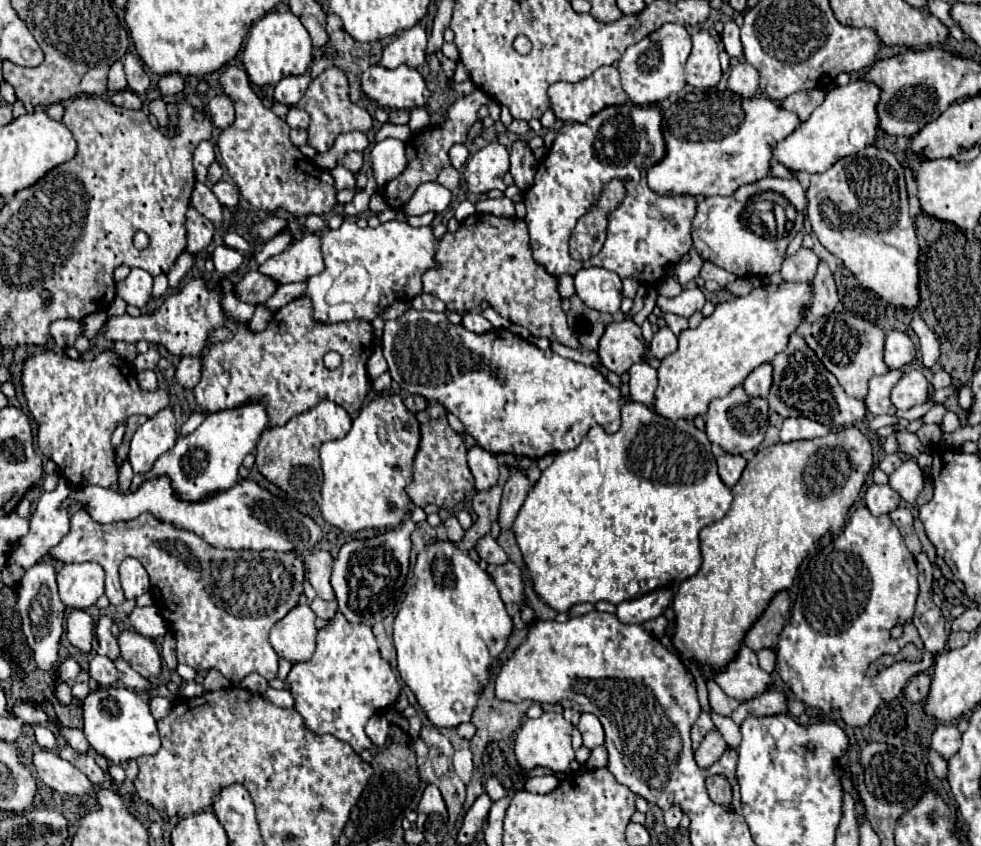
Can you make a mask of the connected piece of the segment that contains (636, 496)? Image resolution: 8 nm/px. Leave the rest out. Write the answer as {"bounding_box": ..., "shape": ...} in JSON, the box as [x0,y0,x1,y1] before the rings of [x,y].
{"bounding_box":[511,402,731,612],"shape":[[[629,402],[621,408],[621,428],[615,434],[607,434],[601,426],[593,426],[583,442],[569,450],[569,452],[561,452],[555,456],[555,462],[541,472],[541,478],[535,482],[535,486],[531,488],[531,496],[527,496],[523,510],[519,512],[519,520],[515,518],[511,530],[515,532],[515,540],[517,546],[521,548],[523,554],[523,562],[529,570],[531,582],[533,582],[533,590],[539,594],[539,598],[549,604],[553,610],[557,612],[567,612],[571,606],[575,604],[583,604],[583,602],[599,602],[599,600],[607,600],[613,604],[621,604],[625,602],[629,596],[625,592],[629,580],[637,580],[639,582],[639,596],[655,590],[655,588],[663,588],[663,586],[677,586],[679,582],[691,578],[699,566],[701,566],[701,542],[699,542],[699,532],[701,528],[721,520],[729,506],[731,506],[731,490],[721,482],[719,474],[717,474],[717,464],[711,452],[711,442],[707,440],[707,434],[703,430],[699,430],[691,420],[669,420],[659,416],[657,412],[653,412],[649,406],[639,404],[639,402]]]}

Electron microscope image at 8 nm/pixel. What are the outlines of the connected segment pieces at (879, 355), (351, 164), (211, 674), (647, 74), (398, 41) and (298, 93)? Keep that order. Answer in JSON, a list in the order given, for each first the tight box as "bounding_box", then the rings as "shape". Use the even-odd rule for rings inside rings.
[{"bounding_box":[805,314,889,400],"shape":[[[829,314],[813,320],[805,330],[805,342],[815,350],[815,356],[823,362],[823,366],[839,380],[839,384],[847,390],[849,396],[863,400],[867,394],[867,380],[875,374],[887,374],[889,368],[883,362],[883,342],[885,332],[861,318],[849,314]]]},{"bounding_box":[339,152,363,174],"shape":[[[347,152],[341,160],[339,160],[341,166],[345,166],[347,170],[351,170],[353,174],[361,170],[363,166],[363,152]]]},{"bounding_box":[203,670,231,690],"shape":[[[209,670],[207,676],[205,676],[203,686],[205,686],[205,690],[217,690],[217,688],[227,688],[227,686],[231,686],[231,684],[229,684],[229,680],[225,680],[225,678],[221,676],[221,672]]]},{"bounding_box":[617,24,691,106],"shape":[[[663,24],[657,32],[643,38],[641,42],[629,46],[617,62],[623,90],[629,100],[639,106],[649,106],[661,102],[671,94],[679,92],[685,82],[685,62],[691,52],[691,38],[681,24]]]},{"bounding_box":[381,26,427,68],"shape":[[[413,26],[405,32],[401,32],[389,46],[383,48],[381,66],[383,68],[397,68],[401,64],[407,64],[411,68],[419,68],[425,64],[427,56],[427,32],[423,26]]]},{"bounding_box":[273,72,311,108],"shape":[[[309,72],[303,76],[287,76],[273,88],[273,100],[277,104],[285,104],[291,108],[299,102],[299,98],[303,98],[309,82],[311,82]]]}]

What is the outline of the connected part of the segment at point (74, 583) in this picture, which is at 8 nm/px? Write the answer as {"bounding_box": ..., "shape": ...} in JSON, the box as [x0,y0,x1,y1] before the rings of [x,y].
{"bounding_box":[57,562,105,610],"shape":[[[95,562],[65,564],[57,572],[57,584],[65,606],[73,610],[85,610],[93,606],[105,592],[105,574]]]}

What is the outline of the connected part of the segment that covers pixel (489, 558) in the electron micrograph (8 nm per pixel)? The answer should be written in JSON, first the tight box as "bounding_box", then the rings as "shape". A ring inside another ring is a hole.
{"bounding_box":[475,534,507,564],"shape":[[[489,534],[483,536],[483,538],[477,542],[475,550],[477,550],[479,558],[483,558],[483,560],[489,562],[489,564],[503,564],[503,562],[507,562],[507,554],[501,550],[501,546],[499,546]]]}

